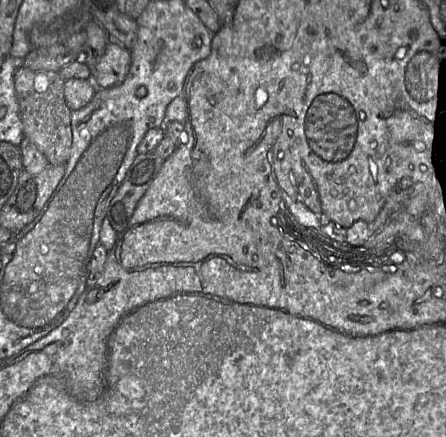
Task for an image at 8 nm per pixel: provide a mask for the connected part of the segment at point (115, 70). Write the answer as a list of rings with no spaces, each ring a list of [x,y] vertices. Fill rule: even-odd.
[[[110,40],[104,54],[92,70],[92,81],[97,88],[110,88],[123,82],[131,65],[130,51]]]

